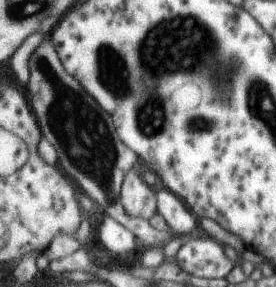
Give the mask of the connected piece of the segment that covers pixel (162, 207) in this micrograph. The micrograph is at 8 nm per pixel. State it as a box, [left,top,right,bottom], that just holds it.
[157,190,200,233]

